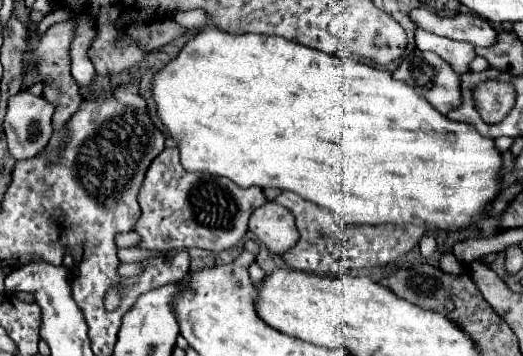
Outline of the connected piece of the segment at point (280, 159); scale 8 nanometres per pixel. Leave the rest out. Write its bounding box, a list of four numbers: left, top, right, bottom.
[153,27,503,231]

